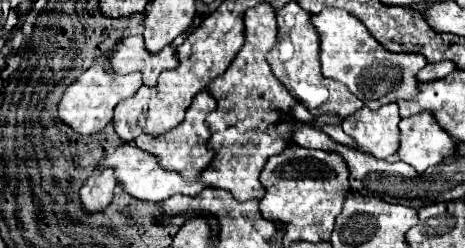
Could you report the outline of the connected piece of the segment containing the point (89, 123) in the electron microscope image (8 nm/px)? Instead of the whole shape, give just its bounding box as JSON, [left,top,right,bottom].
[58,59,142,137]

